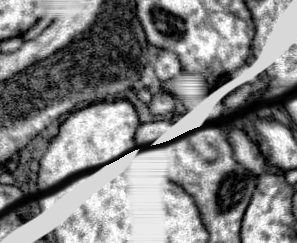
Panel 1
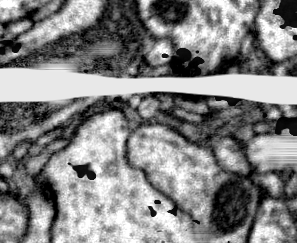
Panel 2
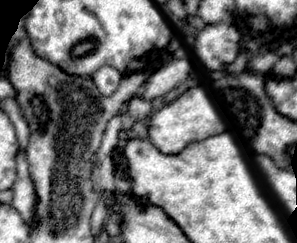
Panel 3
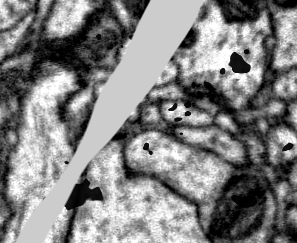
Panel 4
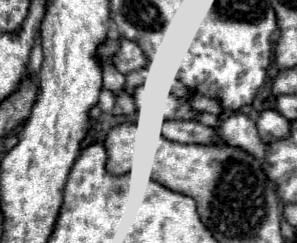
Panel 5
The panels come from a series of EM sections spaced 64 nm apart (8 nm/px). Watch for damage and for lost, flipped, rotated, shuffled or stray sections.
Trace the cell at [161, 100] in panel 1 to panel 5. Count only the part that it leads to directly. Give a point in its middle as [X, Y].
[124, 105]

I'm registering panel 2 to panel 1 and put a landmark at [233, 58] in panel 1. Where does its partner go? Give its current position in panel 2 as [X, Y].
[231, 36]

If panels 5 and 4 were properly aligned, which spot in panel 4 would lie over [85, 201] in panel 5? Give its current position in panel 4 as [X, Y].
[100, 208]

